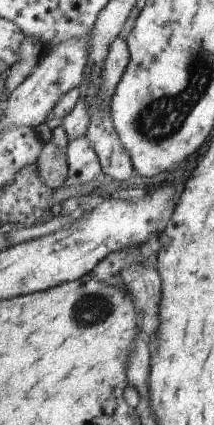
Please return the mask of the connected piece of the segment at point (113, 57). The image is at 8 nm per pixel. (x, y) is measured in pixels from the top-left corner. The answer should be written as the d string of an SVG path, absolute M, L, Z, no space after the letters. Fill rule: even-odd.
M117 38L116 41L113 42L110 54L106 59L102 73L102 85L98 90L100 96L110 107L115 90L129 65L130 57L131 52L128 40Z

